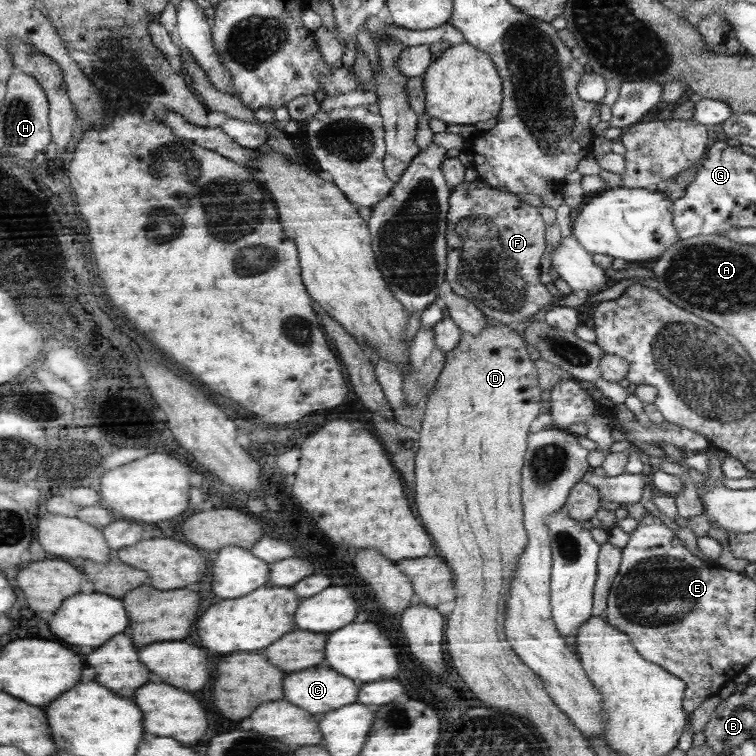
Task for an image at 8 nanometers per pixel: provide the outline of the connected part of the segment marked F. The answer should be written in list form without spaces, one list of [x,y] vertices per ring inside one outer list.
[[[480,179],[476,181],[462,181],[452,187],[449,196],[449,214],[447,215],[446,237],[449,241],[449,268],[446,271],[447,280],[452,291],[467,298],[475,307],[499,323],[525,322],[534,318],[542,306],[548,304],[564,305],[580,309],[583,303],[588,303],[591,294],[587,290],[572,291],[568,295],[556,298],[542,286],[540,274],[540,260],[546,250],[544,240],[544,220],[538,212],[538,207],[525,203],[519,195],[506,192]]]

